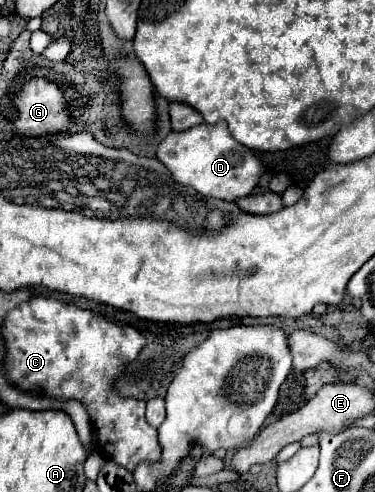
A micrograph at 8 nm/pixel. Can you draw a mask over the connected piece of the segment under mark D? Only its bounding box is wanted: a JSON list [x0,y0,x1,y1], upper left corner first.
[155,123,263,201]

